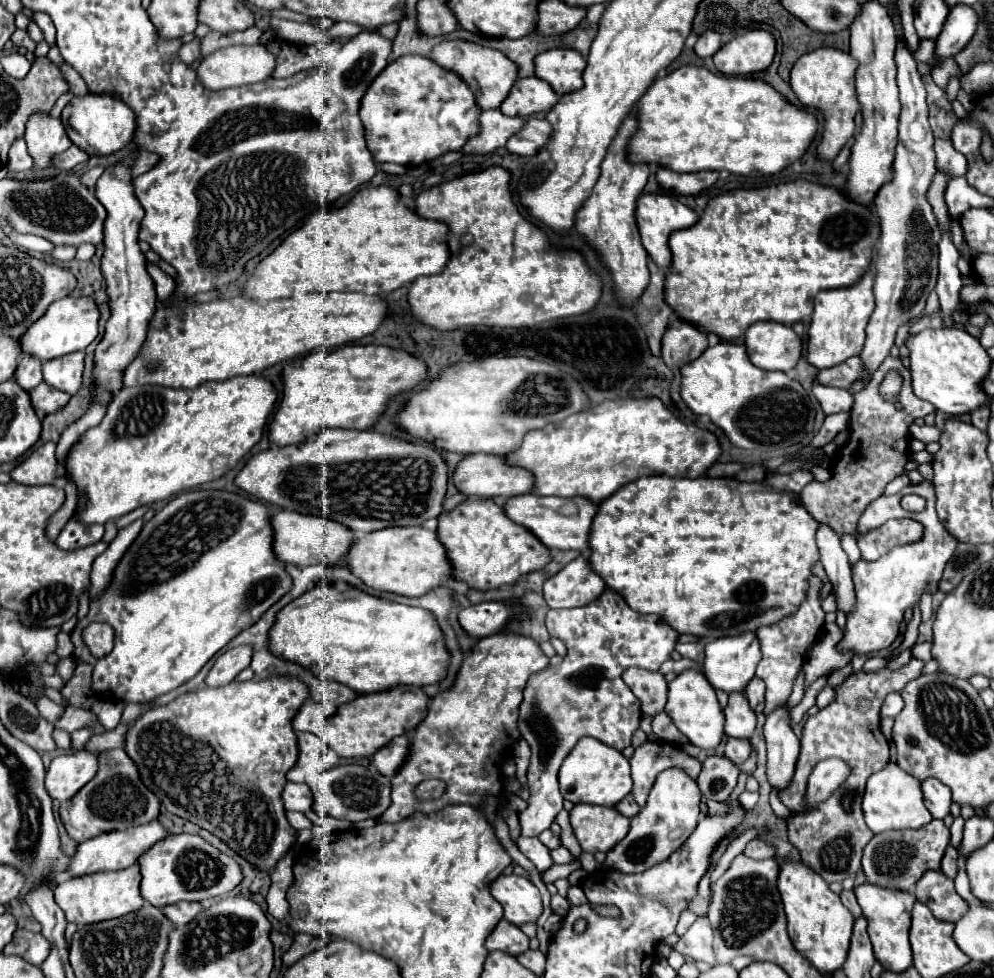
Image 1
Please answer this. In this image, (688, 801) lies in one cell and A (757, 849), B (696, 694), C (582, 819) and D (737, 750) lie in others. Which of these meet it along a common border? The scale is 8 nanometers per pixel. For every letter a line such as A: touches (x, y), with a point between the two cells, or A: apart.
A: apart
B: apart
C: touches (622, 838)
D: apart

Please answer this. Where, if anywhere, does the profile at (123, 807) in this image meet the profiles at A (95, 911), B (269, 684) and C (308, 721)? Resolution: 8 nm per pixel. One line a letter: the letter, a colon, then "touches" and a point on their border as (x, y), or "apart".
A: apart
B: touches (141, 779)
C: apart

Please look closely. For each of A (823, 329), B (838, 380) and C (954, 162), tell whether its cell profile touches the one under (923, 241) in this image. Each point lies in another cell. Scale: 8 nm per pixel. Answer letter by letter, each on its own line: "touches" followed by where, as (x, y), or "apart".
A: touches (873, 309)
B: touches (860, 376)
C: touches (935, 154)

